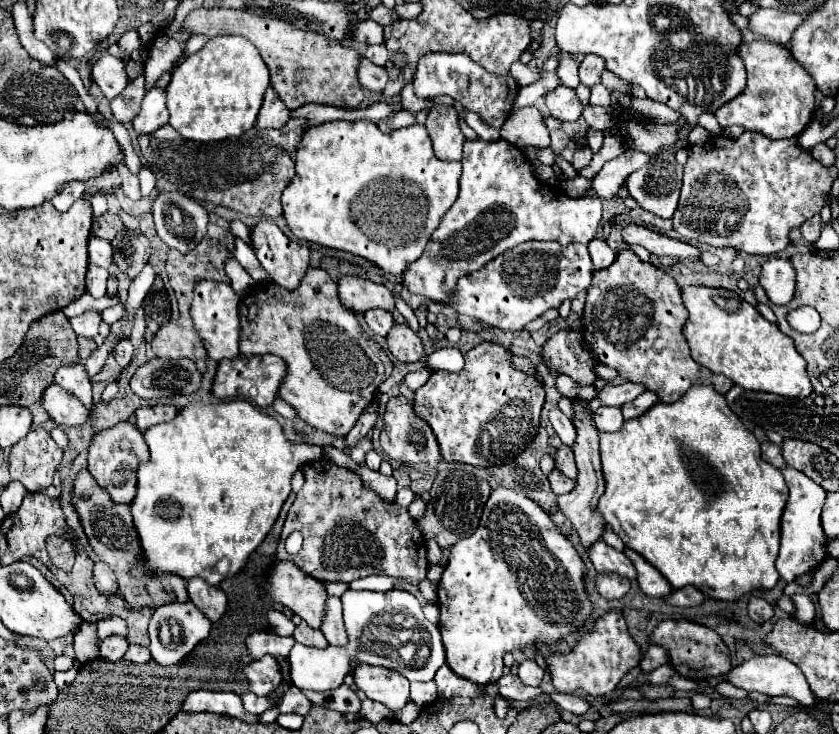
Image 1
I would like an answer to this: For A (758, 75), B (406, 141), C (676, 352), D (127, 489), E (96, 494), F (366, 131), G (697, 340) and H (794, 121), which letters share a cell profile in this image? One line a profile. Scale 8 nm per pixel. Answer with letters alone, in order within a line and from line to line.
A H
B F
C
D
E
G

